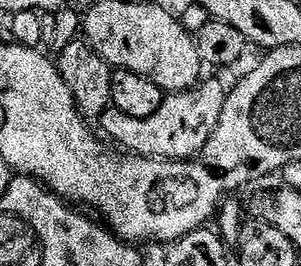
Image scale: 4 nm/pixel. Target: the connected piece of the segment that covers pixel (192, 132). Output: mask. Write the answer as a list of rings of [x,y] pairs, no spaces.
[[[66,57],[60,61],[60,65],[63,74],[68,77],[72,77],[72,74],[86,77],[91,73],[90,79],[86,80],[82,87],[83,95],[81,93],[80,103],[89,118],[101,115],[100,123],[105,131],[103,134],[107,138],[112,137],[114,139],[112,141],[122,146],[125,152],[145,159],[183,161],[199,156],[210,141],[220,120],[226,87],[220,83],[204,81],[187,91],[173,91],[157,111],[150,113],[150,117],[135,119],[124,110],[112,105],[111,68],[101,59],[95,62],[90,67],[84,65],[80,57],[72,59]]]

